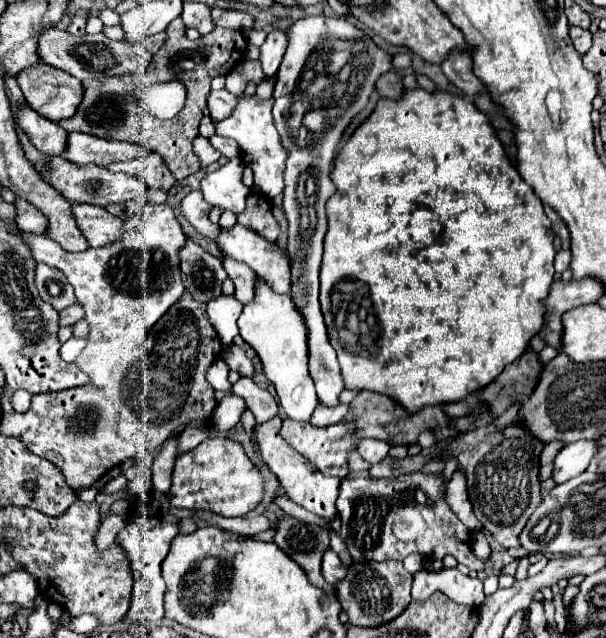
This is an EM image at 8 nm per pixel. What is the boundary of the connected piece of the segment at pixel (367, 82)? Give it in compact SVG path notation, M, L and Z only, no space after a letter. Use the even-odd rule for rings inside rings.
M303 17L289 29L289 47L281 61L281 69L275 75L275 91L273 91L273 121L281 135L283 147L287 149L287 165L285 165L285 189L283 189L283 211L289 221L289 237L287 237L287 255L291 265L291 301L295 301L295 307L299 313L303 313L303 321L307 325L307 349L309 349L309 373L315 383L317 399L325 407L337 407L339 395L345 391L343 387L343 375L337 363L335 349L329 343L327 327L323 321L321 305L319 305L319 265L321 265L321 253L323 253L323 237L327 231L327 217L325 217L325 201L335 193L335 185L329 179L329 169L335 159L335 147L341 139L343 129L349 125L349 121L365 107L369 95L373 93L375 81L379 75L387 73L391 69L391 55L379 49L373 41L363 41L365 33L359 31L353 23L349 23L343 17ZM295 99L305 99L307 111L303 115L303 127L307 129L305 139L295 139L293 131L287 127L287 117L291 103ZM299 141L305 141L305 147L299 147Z

